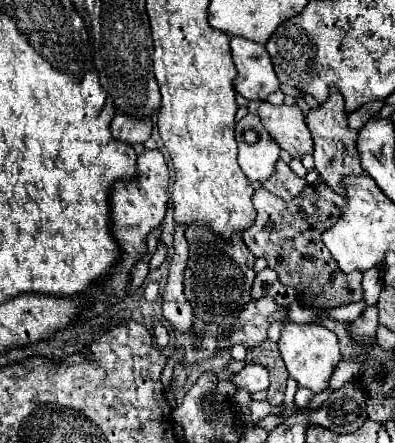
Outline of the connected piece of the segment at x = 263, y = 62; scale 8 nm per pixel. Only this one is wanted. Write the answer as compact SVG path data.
M230 36L232 60L236 64L238 76L234 88L248 100L264 100L268 94L280 88L280 82L274 74L274 66L268 50L248 38Z

